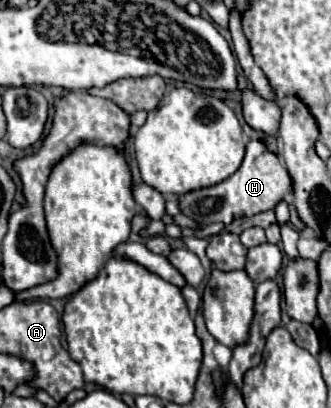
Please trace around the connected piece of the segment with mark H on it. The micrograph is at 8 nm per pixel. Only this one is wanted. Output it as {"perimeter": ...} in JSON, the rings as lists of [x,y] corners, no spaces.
{"perimeter":[[[250,141],[240,169],[234,175],[230,175],[230,179],[226,179],[214,187],[206,187],[206,189],[198,189],[198,191],[180,195],[178,205],[180,205],[182,215],[186,215],[202,225],[210,225],[210,223],[228,225],[238,217],[258,215],[262,211],[274,209],[276,203],[282,201],[282,197],[290,191],[292,191],[292,179],[284,167],[284,163],[276,155],[272,155],[262,141]]]}

